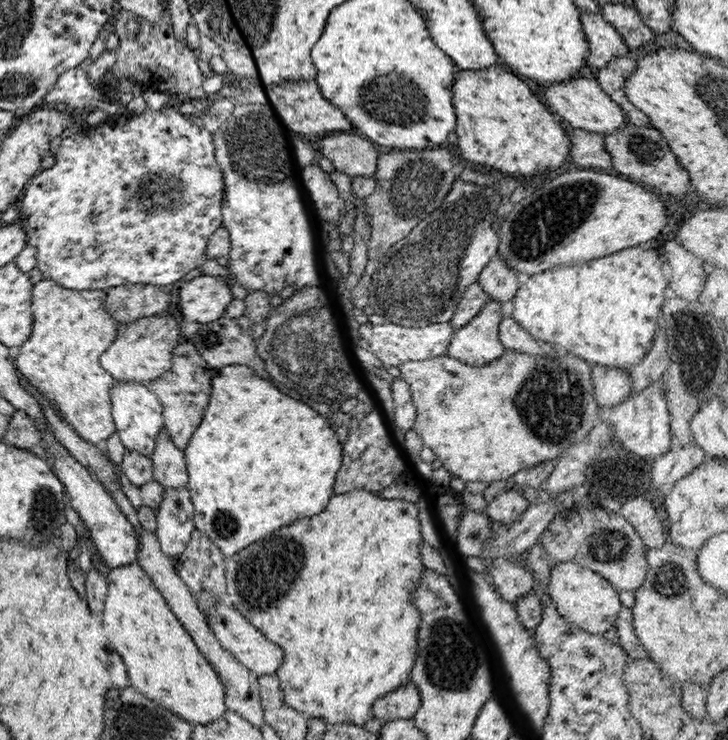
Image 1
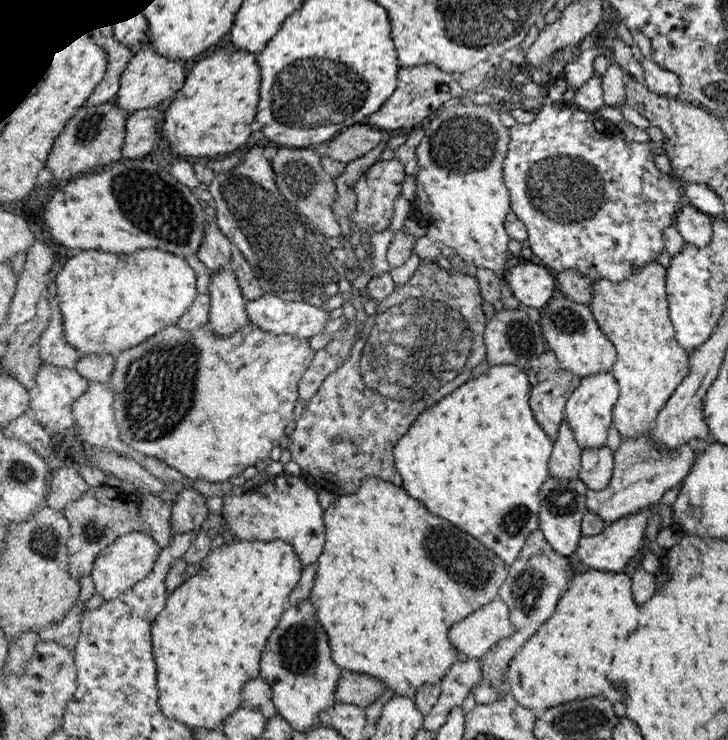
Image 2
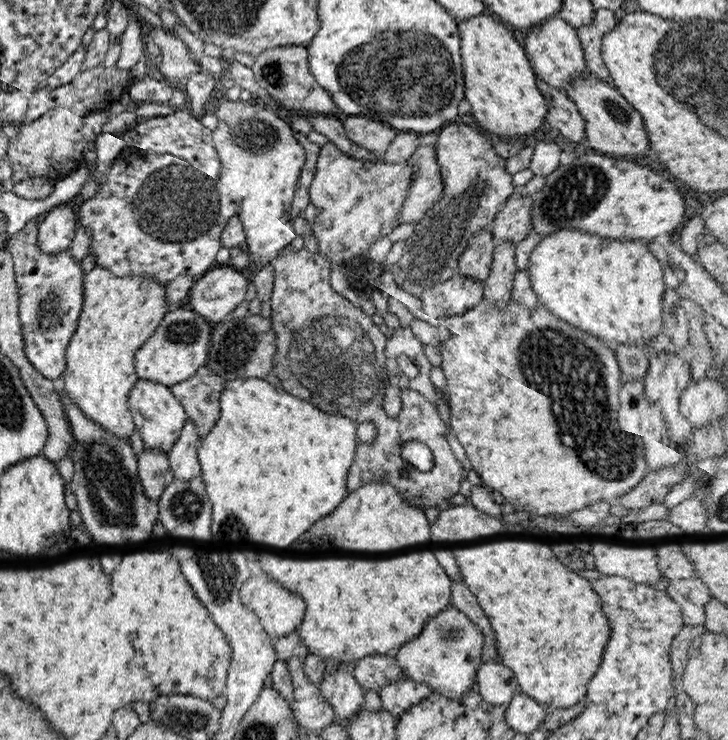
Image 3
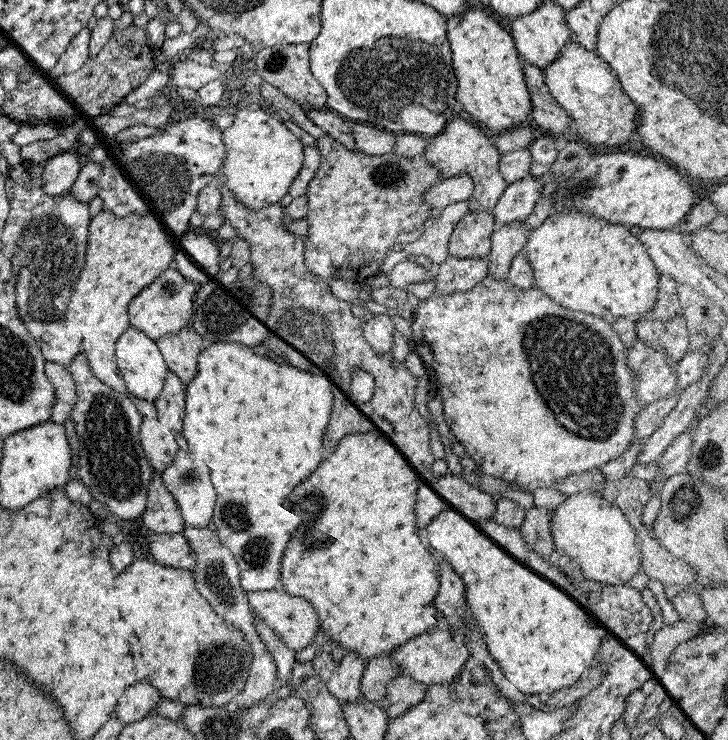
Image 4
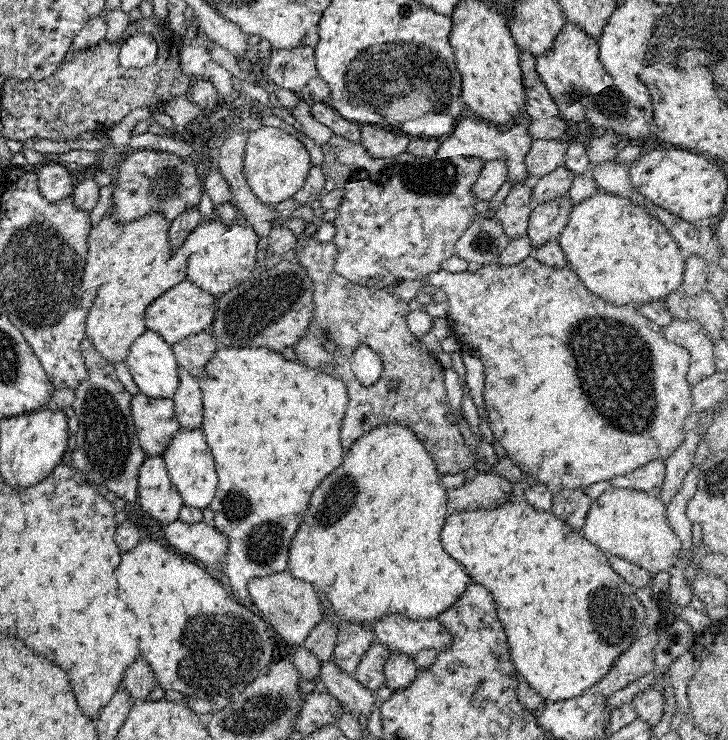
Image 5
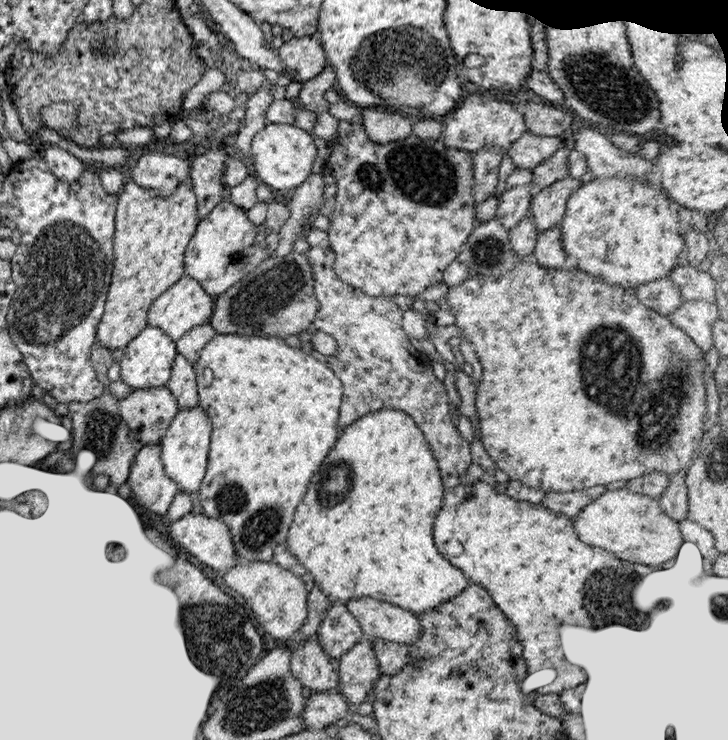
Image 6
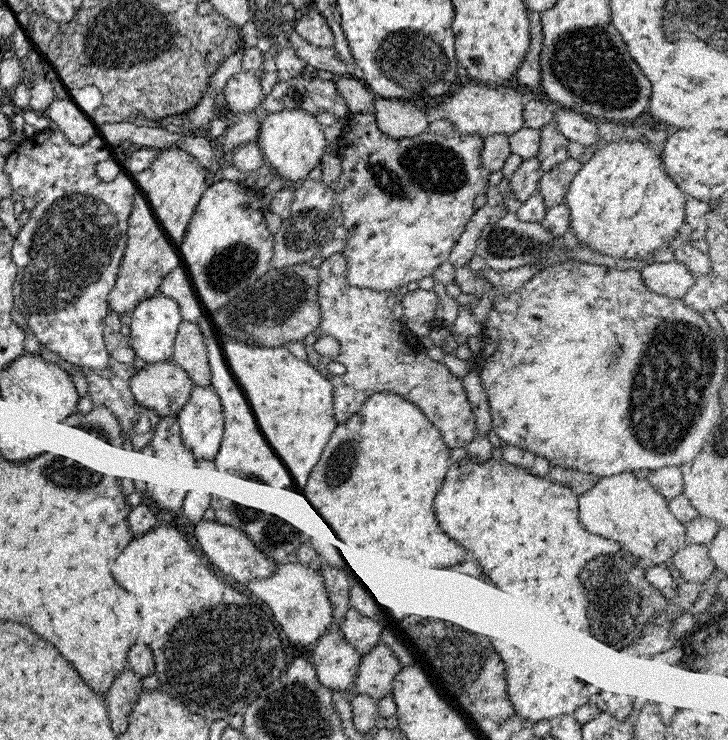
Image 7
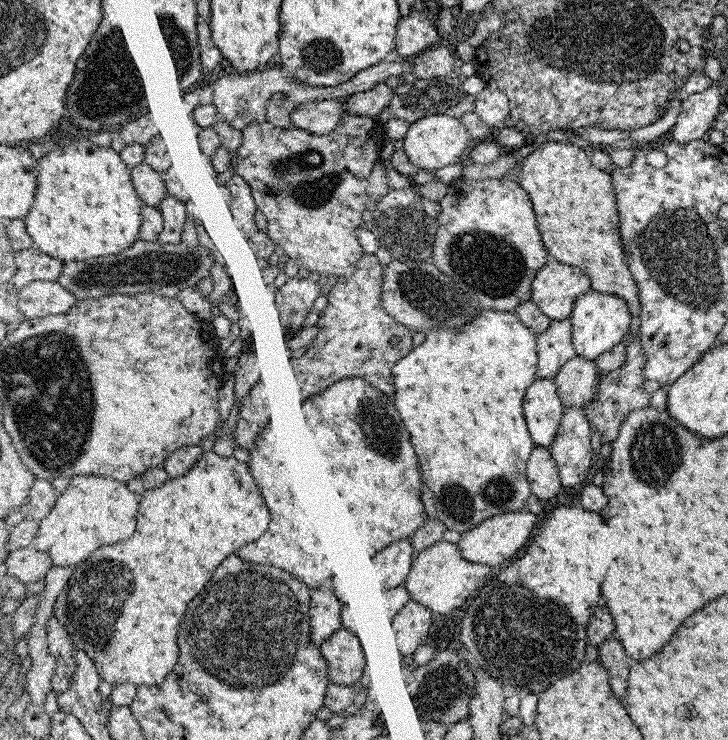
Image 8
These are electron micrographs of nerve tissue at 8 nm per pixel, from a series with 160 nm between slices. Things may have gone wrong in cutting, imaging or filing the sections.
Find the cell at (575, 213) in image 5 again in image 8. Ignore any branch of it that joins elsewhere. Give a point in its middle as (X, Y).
(85, 208)

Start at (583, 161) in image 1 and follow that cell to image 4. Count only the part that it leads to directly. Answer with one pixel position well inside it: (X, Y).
(545, 111)

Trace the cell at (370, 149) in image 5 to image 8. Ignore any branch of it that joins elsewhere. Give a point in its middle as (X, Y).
(323, 117)

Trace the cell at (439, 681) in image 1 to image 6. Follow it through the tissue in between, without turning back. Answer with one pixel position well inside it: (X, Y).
(382, 621)

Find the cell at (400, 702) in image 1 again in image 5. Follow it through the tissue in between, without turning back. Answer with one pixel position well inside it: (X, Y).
(369, 673)

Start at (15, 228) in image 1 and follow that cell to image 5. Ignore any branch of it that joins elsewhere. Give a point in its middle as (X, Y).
(53, 179)

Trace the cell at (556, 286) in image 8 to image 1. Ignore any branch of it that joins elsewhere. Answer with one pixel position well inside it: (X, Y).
(140, 355)

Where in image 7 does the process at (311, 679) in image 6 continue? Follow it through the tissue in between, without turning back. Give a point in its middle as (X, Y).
(335, 662)

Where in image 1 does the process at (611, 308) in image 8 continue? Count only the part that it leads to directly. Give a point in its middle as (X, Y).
(135, 406)

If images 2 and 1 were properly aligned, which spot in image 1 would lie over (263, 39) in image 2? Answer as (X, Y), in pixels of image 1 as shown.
(449, 39)

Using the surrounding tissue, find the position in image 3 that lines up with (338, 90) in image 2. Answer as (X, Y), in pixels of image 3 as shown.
(377, 76)

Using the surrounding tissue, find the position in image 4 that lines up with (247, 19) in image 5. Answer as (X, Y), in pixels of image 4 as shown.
(244, 11)

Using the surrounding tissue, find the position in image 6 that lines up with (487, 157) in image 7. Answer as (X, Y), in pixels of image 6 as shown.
(486, 158)

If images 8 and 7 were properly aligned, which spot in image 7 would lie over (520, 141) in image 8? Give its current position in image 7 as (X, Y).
(216, 135)

